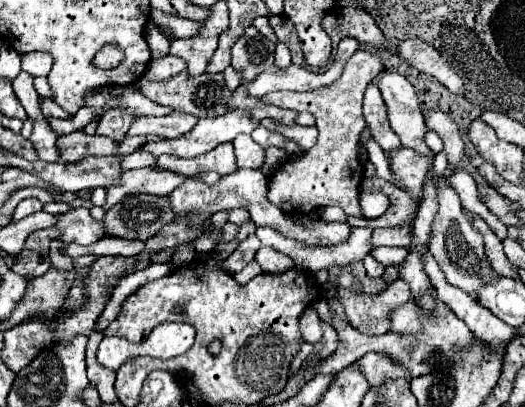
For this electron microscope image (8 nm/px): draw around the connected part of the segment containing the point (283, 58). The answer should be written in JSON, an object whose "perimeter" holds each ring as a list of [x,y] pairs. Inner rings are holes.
{"perimeter":[[[277,44],[277,60],[275,60],[275,64],[279,66],[279,68],[287,68],[289,64],[291,64],[291,52],[289,52],[289,48],[285,46],[285,44]]]}

